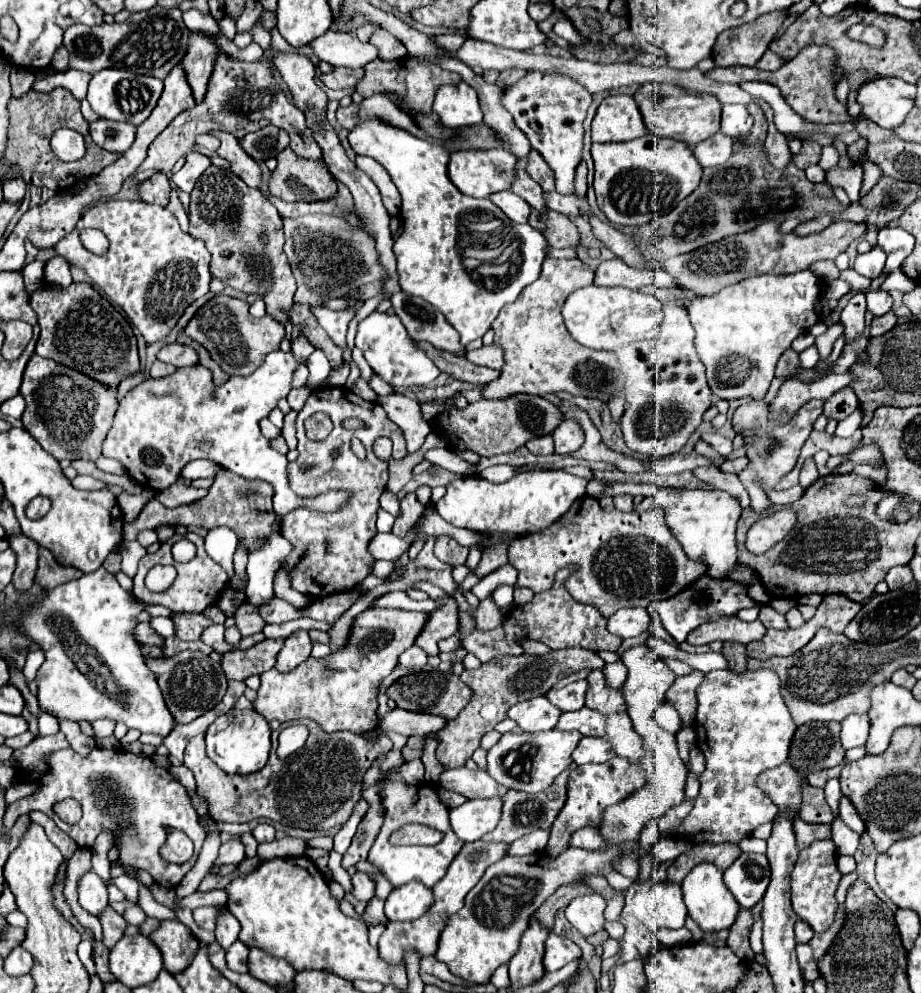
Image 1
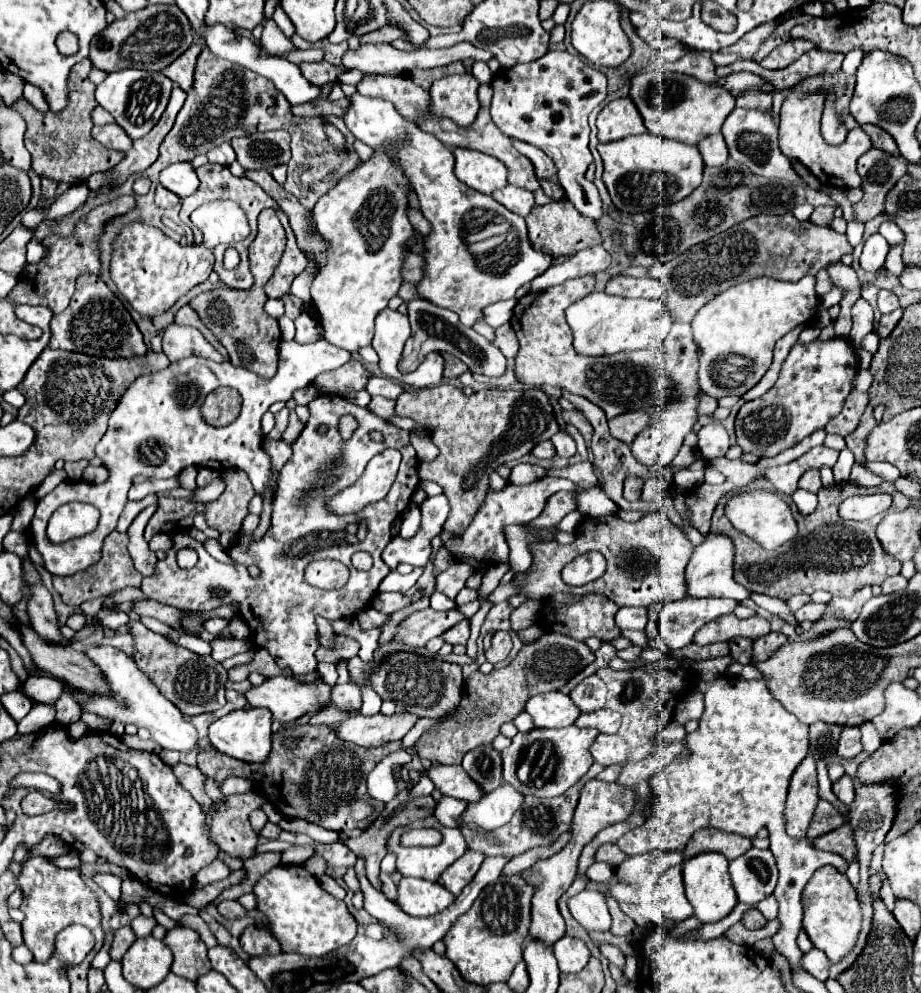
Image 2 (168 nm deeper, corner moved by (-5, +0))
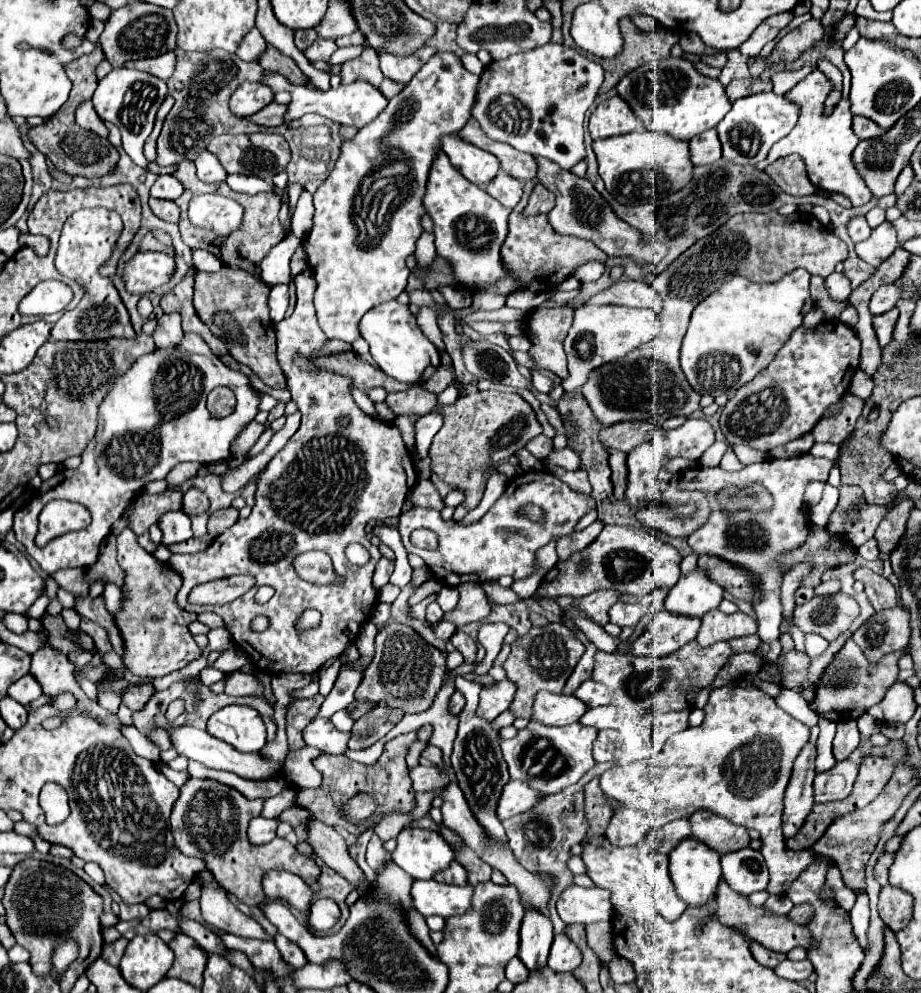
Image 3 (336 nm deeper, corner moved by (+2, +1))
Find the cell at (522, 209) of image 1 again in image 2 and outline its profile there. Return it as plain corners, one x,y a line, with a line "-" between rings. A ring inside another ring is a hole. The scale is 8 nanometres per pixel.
507,184
505,188
499,188
493,192
493,198
503,204
505,208
509,208
511,212
525,216
527,212
531,212
533,208
533,192
519,188
519,186
511,186

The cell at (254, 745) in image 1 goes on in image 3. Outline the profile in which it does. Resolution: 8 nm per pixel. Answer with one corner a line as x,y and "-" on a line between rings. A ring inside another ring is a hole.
228,705
208,719
208,733
240,753
256,753
266,743
266,727
260,713
244,705

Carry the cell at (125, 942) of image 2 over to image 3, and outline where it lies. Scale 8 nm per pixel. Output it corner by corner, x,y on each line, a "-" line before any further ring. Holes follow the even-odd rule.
120,937
118,941
104,945
104,951
102,951
102,955
100,955
100,957
102,957
106,963
118,965
118,963
120,963
120,957
124,955
126,945
128,945
128,939
126,939
126,937

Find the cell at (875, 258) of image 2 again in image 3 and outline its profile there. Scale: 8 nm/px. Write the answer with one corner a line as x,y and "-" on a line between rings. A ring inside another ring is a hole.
854,217
850,223
848,223
848,233
852,237
854,243
860,243
860,241
866,241
872,233
872,229
868,227
866,219
864,217

